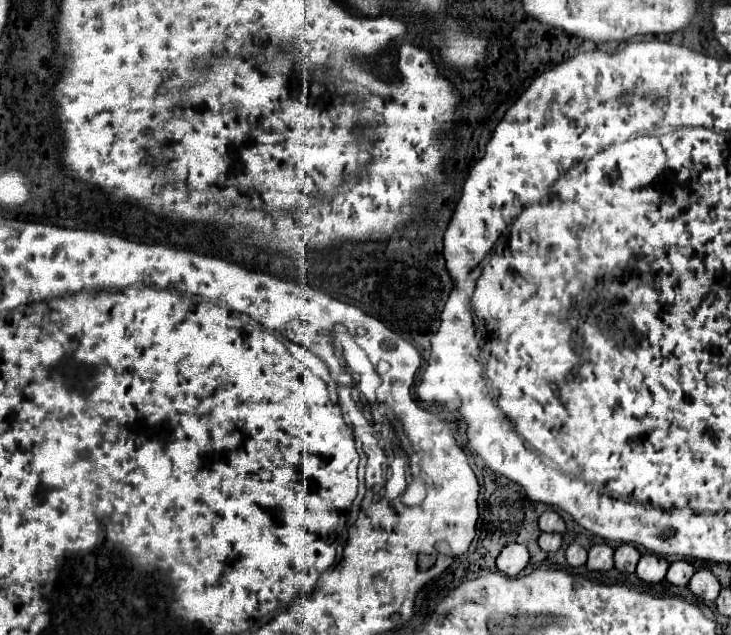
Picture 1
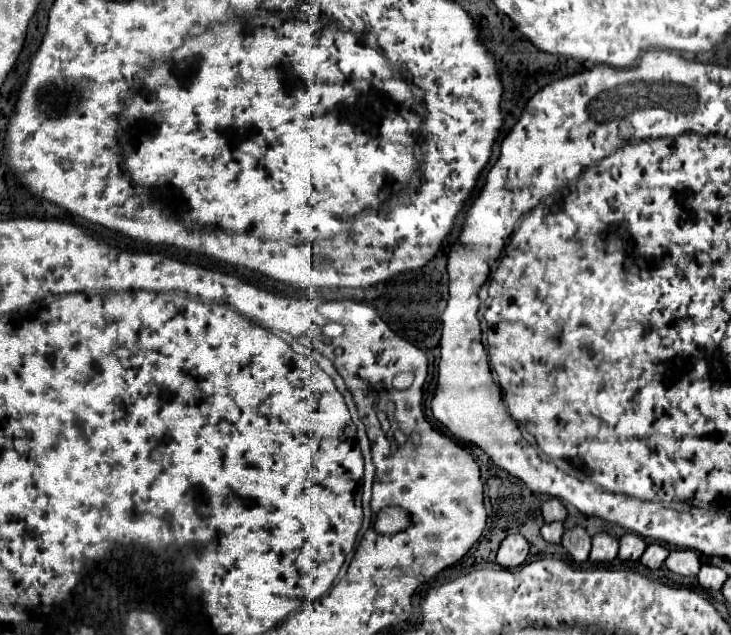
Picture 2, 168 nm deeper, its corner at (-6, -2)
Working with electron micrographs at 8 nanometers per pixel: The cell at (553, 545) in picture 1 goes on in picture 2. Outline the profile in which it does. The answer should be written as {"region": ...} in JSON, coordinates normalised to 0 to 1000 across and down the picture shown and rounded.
{"region":[[[744,824],[741,846],[752,855],[766,855],[766,846],[772,839],[772,824]]]}

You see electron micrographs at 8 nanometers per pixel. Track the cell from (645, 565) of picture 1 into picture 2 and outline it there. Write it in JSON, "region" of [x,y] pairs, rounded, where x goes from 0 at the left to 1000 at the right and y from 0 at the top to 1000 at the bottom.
{"region":[[[889,855],[884,861],[884,868],[881,868],[881,874],[876,877],[876,887],[884,890],[884,893],[889,893],[889,896],[900,896],[911,883],[914,871],[917,871],[914,861],[908,861],[903,855]]]}

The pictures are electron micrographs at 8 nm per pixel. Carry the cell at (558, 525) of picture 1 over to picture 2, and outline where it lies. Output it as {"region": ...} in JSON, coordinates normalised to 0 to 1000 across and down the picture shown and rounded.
{"region":[[[750,786],[741,792],[741,811],[744,811],[744,820],[747,824],[755,824],[755,820],[772,820],[774,817],[774,798],[769,795],[769,789],[763,786]]]}

